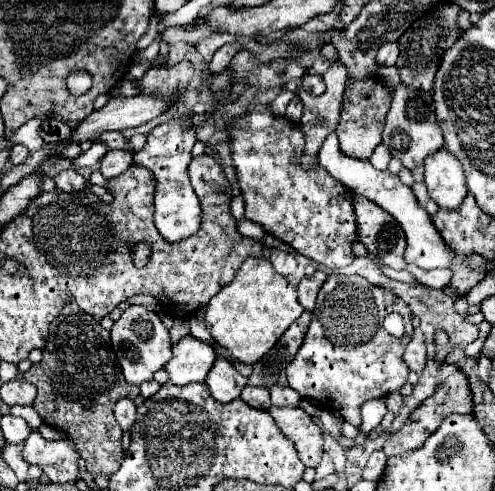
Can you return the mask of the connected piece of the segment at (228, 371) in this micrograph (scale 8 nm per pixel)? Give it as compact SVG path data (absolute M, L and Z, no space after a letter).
M217 358L205 384L209 386L209 392L215 400L219 400L221 404L229 404L231 400L239 398L241 390L247 386L247 378L241 376L229 360Z

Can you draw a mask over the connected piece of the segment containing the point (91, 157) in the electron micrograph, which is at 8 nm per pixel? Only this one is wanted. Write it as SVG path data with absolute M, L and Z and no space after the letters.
M95 142L87 152L81 152L81 156L79 156L77 160L73 160L73 164L75 164L77 168L81 168L81 166L95 168L95 166L101 162L101 158L103 158L105 154L107 154L105 144L103 144L103 142Z

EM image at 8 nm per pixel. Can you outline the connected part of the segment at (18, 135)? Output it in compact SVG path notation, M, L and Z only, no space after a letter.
M35 118L35 120L29 120L21 128L15 131L15 134L10 138L10 147L15 144L23 144L27 146L29 150L41 150L45 146L45 140L37 134L39 130L39 124L41 120Z

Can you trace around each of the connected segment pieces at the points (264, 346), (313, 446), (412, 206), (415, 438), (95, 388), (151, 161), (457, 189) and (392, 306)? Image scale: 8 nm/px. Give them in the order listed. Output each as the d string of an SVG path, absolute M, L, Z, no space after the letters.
M247 258L237 270L235 280L223 286L219 294L209 300L205 322L213 340L227 348L233 358L245 364L255 364L275 346L301 312L303 308L297 302L295 288L287 278L277 274L273 264L265 258Z
M271 406L269 414L281 432L295 444L299 458L305 466L317 466L323 456L323 430L301 408Z
M335 132L327 136L327 140L323 142L319 156L317 156L319 164L329 172L329 176L333 176L337 182L345 184L353 194L361 194L365 198L369 198L371 202L375 202L377 206L381 206L383 210L387 210L401 226L407 238L407 248L405 248L405 260L407 264L415 264L423 270L431 270L431 268L451 268L453 260L455 260L455 252L453 248L447 246L447 242L441 238L441 234L437 232L437 228L433 226L429 214L419 206L413 190L409 186L405 186L399 176L391 174L389 170L377 170L369 164L369 160L357 160L357 158L349 158L341 152L339 142Z
M455 370L447 380L443 380L443 384L437 388L437 392L433 396L429 396L411 416L409 420L403 424L401 430L397 430L395 434L389 434L383 452L385 456L403 456L407 452L417 450L419 446L423 446L423 442L441 426L441 422L449 416L449 414L471 414L473 412L473 398L471 398L471 390L469 390L469 380L461 370Z
M67 308L69 314L59 314L51 328L49 340L43 348L43 360L33 364L23 378L37 388L33 408L51 428L65 432L75 444L87 464L89 474L115 474L123 460L121 428L113 416L113 408L121 398L137 398L139 386L129 384L113 354L111 336L101 324L79 308Z
M181 114L169 122L155 126L147 134L145 146L135 154L135 164L149 168L157 178L155 188L155 226L167 242L181 242L193 236L201 226L201 202L191 188L187 166L191 162L191 148L197 142L195 126L189 114Z
M445 148L425 160L425 184L431 200L439 208L455 210L467 196L465 174L455 156L449 156Z
M331 274L319 290L303 346L289 364L289 388L319 408L335 410L345 422L359 428L363 402L399 392L409 376L401 358L409 334L395 340L383 328L383 320L391 312L399 312L405 328L413 328L409 306L391 290L373 286L361 276Z

